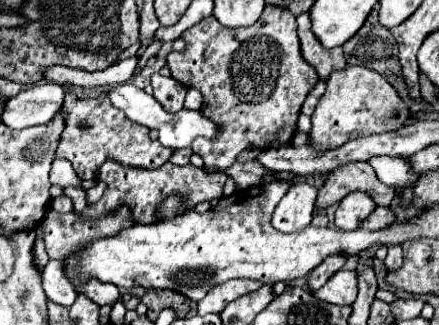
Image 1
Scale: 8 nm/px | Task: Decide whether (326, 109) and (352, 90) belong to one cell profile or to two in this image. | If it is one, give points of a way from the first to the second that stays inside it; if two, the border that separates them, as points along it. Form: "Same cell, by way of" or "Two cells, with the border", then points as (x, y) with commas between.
Same cell, by way of (339, 104)

